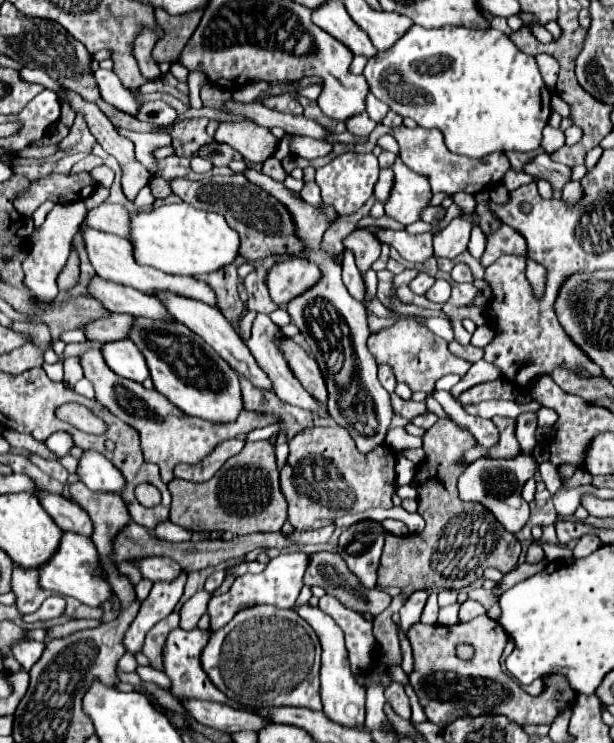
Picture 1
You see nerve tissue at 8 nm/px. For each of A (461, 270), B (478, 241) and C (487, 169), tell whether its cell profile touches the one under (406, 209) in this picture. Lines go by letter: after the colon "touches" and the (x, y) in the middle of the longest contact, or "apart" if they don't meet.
A: apart
B: apart
C: touches (417, 173)

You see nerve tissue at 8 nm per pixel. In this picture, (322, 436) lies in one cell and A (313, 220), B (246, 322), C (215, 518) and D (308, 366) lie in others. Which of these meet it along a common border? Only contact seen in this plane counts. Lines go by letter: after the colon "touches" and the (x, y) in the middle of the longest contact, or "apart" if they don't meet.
A: touches (355, 443)
B: apart
C: touches (283, 495)
D: apart

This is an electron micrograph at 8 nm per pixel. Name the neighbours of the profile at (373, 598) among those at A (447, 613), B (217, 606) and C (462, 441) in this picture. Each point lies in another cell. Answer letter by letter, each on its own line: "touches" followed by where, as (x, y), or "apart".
A: apart
B: touches (306, 568)
C: touches (385, 609)

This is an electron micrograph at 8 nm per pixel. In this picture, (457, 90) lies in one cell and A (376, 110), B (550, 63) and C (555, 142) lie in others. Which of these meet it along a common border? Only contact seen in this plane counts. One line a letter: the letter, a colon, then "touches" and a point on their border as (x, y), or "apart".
A: touches (380, 100)
B: touches (540, 73)
C: touches (542, 136)

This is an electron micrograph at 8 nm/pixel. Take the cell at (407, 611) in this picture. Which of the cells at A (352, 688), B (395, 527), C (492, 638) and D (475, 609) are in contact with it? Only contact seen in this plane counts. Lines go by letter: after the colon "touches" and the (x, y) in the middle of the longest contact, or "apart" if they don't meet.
A: apart
B: apart
C: touches (411, 627)
D: apart

